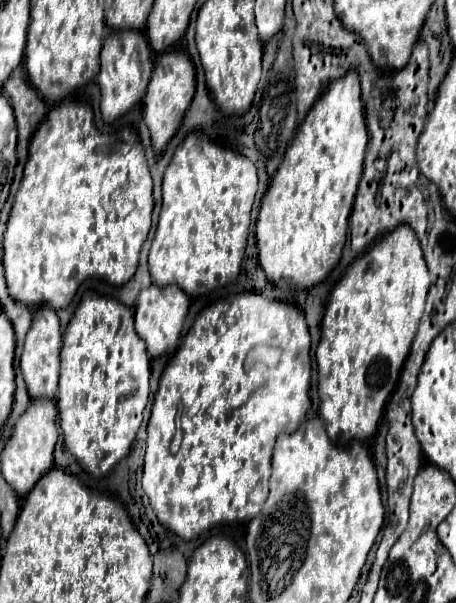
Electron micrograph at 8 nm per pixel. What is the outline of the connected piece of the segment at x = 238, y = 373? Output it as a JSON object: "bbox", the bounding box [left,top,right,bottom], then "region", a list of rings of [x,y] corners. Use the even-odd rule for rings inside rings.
{"bbox":[142,292,310,540],"region":[[[242,292],[242,294],[234,294],[218,304],[211,304],[202,310],[188,334],[184,336],[180,348],[176,350],[176,354],[172,356],[172,360],[166,364],[162,378],[160,378],[160,386],[158,392],[154,396],[154,408],[152,408],[152,416],[148,420],[148,440],[146,440],[146,464],[144,464],[144,476],[142,476],[142,486],[144,492],[150,498],[150,506],[156,512],[160,524],[164,524],[168,530],[172,530],[174,534],[178,534],[182,540],[194,540],[198,538],[204,530],[208,530],[210,526],[216,524],[224,524],[224,522],[250,522],[252,518],[256,518],[262,510],[262,504],[268,498],[268,476],[270,476],[270,464],[272,464],[272,448],[274,448],[274,440],[280,432],[292,432],[292,428],[296,428],[296,424],[300,424],[300,420],[304,420],[308,408],[310,408],[310,332],[308,332],[308,324],[306,324],[306,316],[300,308],[296,308],[294,304],[288,302],[278,302],[272,300],[268,296],[264,296],[262,292]],[[178,408],[184,408],[182,412],[182,432],[184,432],[184,440],[182,446],[176,454],[172,454],[168,450],[172,436],[176,432],[174,426],[174,418]]]}

